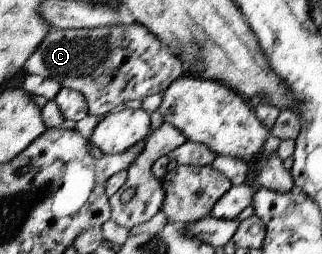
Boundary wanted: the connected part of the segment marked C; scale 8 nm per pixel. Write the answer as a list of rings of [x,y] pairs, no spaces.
[[[138,23],[93,29],[51,29],[23,69],[25,74],[49,78],[61,87],[81,92],[89,115],[94,116],[107,115],[126,102],[161,93],[186,72],[184,63]]]

